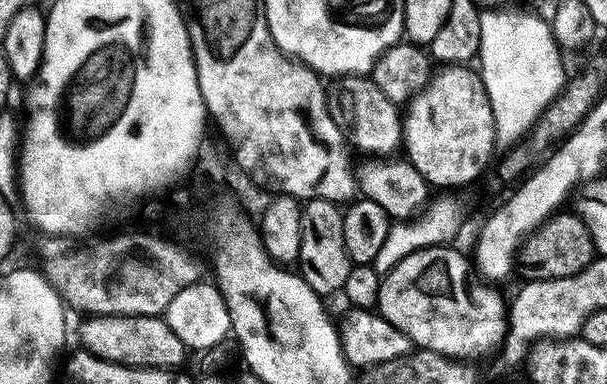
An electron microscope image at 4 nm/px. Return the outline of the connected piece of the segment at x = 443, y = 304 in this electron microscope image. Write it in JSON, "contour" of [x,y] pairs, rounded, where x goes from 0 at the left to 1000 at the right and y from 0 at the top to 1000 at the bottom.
{"contour":[[[748,641],[685,651],[628,721],[621,810],[639,839],[646,839],[646,849],[657,854],[690,909],[703,917],[717,917],[718,909],[728,906],[725,924],[748,932],[753,917],[787,917],[787,906],[807,906],[807,896],[814,896],[820,875],[834,872],[827,867],[829,844],[820,844],[814,781],[801,781],[801,792],[807,792],[807,802],[801,802],[801,792],[794,792],[794,781],[787,781],[787,771],[776,760],[774,698],[778,708],[776,680],[773,688]]]}

